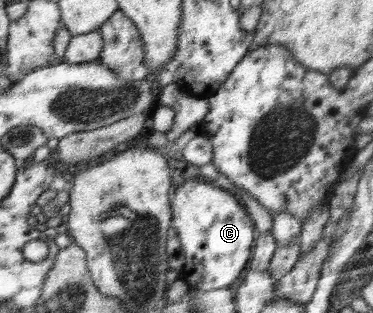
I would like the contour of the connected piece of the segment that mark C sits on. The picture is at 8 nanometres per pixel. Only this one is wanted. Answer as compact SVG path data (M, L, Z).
M188 180L174 192L172 225L177 231L185 255L180 277L189 288L197 290L221 289L239 278L251 254L253 218L239 206L228 191L205 184L207 181Z

